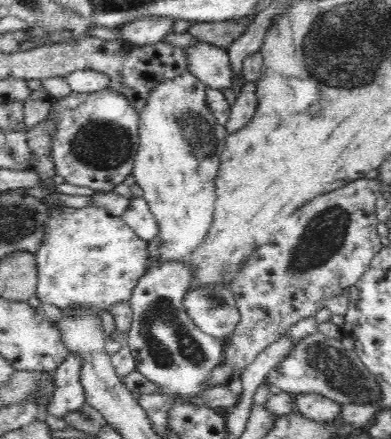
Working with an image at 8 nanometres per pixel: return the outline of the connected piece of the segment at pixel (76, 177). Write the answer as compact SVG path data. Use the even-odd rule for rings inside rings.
M107 88L93 93L71 92L64 98L48 97L51 120L55 120L57 131L53 133L51 156L55 173L61 175L67 183L90 187L99 192L113 192L116 185L123 183L128 175L132 175L134 157L138 152L140 139L138 136L137 110L127 98L113 89Z

